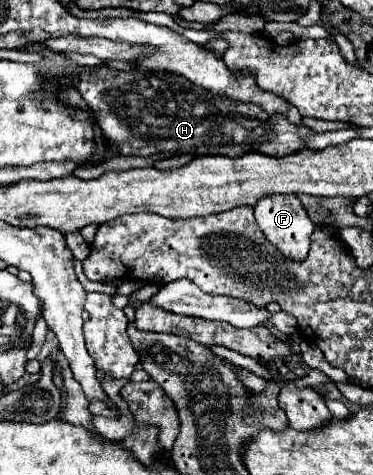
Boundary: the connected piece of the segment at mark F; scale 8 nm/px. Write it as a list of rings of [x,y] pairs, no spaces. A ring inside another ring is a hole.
[[[274,195],[264,197],[254,205],[254,217],[262,233],[268,237],[268,241],[286,257],[302,261],[308,255],[310,249],[310,235],[316,229],[316,225],[310,221],[308,213],[304,211],[300,199],[296,195]]]

